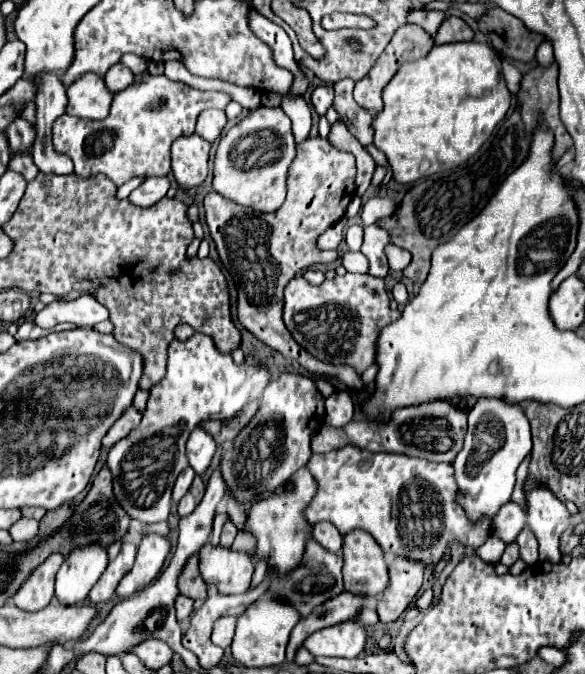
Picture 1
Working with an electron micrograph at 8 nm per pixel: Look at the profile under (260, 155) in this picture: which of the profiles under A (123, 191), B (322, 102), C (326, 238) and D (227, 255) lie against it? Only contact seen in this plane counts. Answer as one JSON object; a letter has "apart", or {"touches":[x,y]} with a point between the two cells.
{"A":"apart","B":"apart","C":"apart","D":{"touches":[255,209]}}

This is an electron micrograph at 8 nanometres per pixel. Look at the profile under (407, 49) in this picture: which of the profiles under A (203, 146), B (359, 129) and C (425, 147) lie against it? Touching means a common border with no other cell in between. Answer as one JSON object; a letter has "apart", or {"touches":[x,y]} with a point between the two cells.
{"A":"apart","B":{"touches":[359,103]},"C":{"touches":[395,73]}}

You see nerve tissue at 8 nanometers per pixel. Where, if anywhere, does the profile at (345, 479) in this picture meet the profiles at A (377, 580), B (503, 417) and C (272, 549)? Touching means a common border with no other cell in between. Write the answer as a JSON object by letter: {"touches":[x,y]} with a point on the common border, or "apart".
{"A":{"touches":[371,536]},"B":{"touches":[459,503]},"C":{"touches":[312,498]}}

